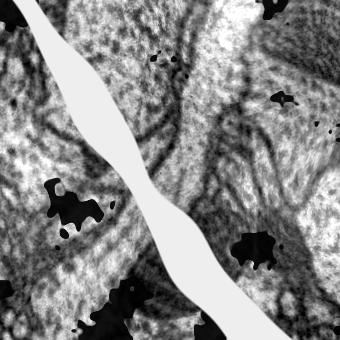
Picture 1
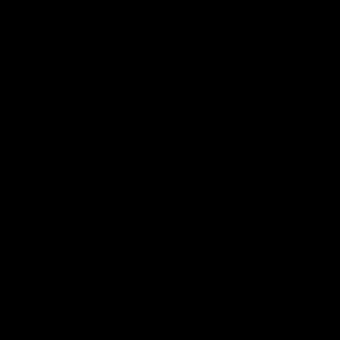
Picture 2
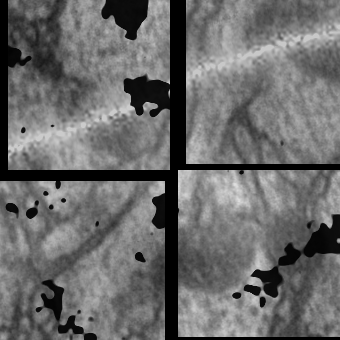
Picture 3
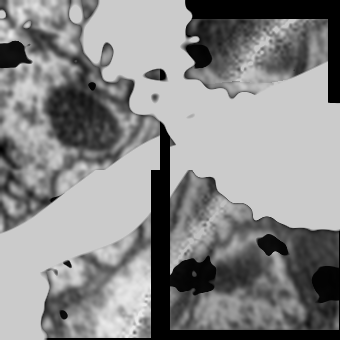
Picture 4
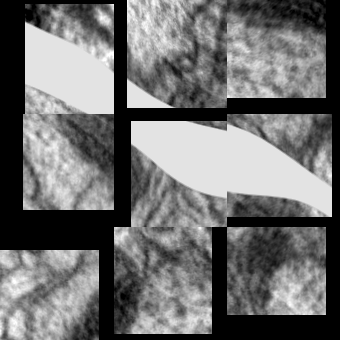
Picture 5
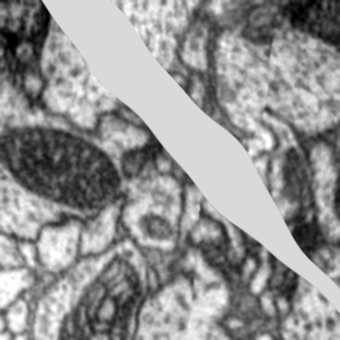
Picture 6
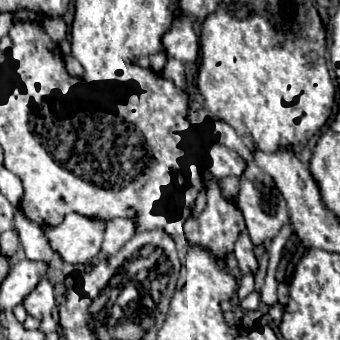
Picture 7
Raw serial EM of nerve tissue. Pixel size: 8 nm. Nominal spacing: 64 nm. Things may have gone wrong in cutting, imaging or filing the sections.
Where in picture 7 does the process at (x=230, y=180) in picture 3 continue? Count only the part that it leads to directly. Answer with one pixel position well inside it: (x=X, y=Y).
(x=102, y=154)

